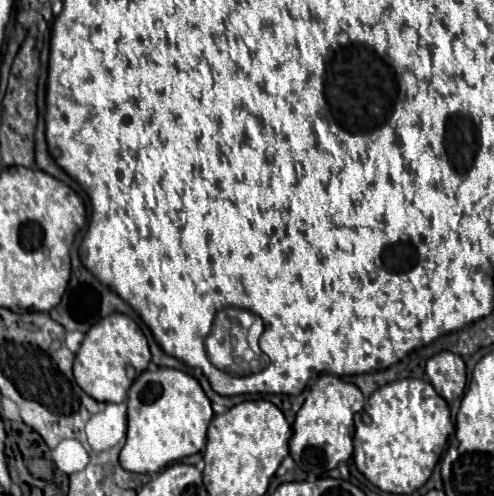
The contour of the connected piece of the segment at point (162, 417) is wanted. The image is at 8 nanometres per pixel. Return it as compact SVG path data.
M157 368L155 372L145 370L129 388L127 394L127 442L119 454L121 466L127 472L139 472L139 474L155 474L159 470L163 470L165 466L169 466L169 462L181 460L185 456L197 454L203 450L205 440L207 440L207 426L213 418L213 410L211 410L211 402L205 396L201 384L181 372L181 370L173 370L173 368Z

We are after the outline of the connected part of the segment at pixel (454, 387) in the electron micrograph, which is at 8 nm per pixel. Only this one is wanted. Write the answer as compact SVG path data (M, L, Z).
M443 350L427 360L425 374L429 382L433 384L435 392L445 398L447 402L461 398L467 384L467 372L465 362L459 354L453 354L449 350Z

